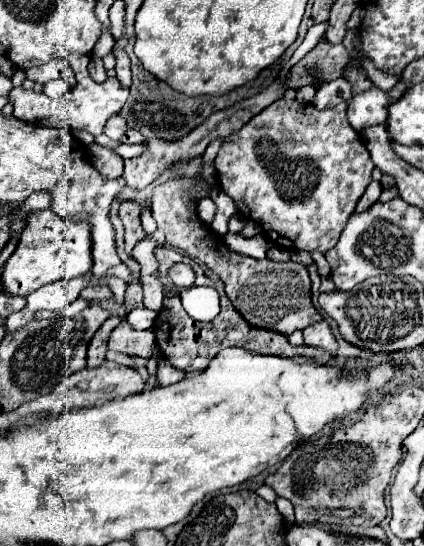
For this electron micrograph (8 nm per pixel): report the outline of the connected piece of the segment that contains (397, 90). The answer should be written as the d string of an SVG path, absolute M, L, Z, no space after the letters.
M396 84L392 88L390 94L384 94L382 90L378 88L372 88L370 92L364 92L364 94L358 94L350 100L350 106L348 106L348 120L350 124L362 132L364 128L370 128L372 124L384 124L386 118L388 118L388 112L386 112L386 106L388 106L388 100L394 98L398 100L404 92L404 84Z

